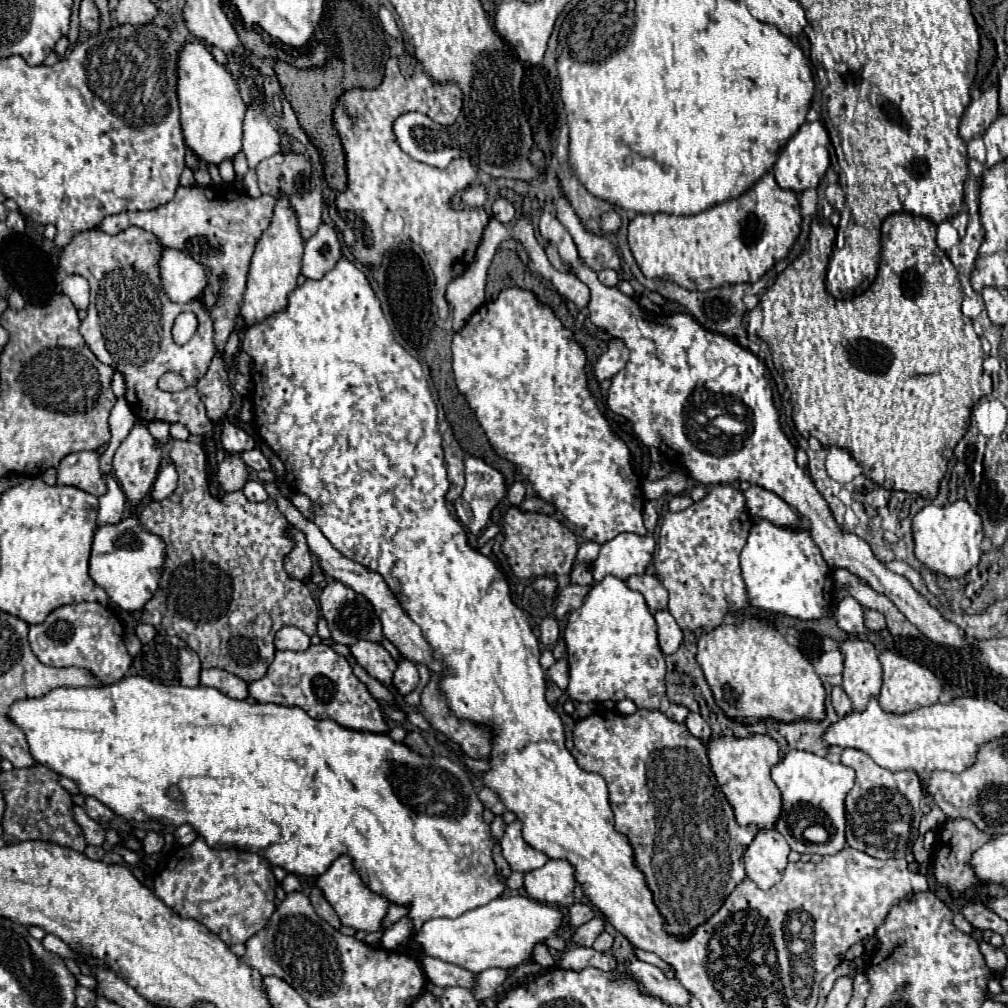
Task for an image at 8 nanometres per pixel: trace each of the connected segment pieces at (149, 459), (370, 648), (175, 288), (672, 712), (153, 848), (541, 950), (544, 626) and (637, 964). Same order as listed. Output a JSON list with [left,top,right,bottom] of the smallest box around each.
[[112,423,162,507],[350,641,396,687],[158,247,208,303],[666,705,688,723],[144,831,164,853],[532,943,556,967],[540,617,558,647],[626,959,692,1007]]

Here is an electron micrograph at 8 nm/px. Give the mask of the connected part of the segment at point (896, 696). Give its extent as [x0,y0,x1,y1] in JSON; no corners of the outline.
[878,651,942,713]

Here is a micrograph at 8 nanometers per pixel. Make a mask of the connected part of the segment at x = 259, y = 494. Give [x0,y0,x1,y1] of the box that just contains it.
[244,481,268,501]

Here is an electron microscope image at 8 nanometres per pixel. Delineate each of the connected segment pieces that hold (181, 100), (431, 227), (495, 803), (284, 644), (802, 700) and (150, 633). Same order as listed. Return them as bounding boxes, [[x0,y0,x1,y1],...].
[[176,39,246,165],[330,57,488,293],[478,787,506,815],[274,627,310,651],[696,619,826,725],[136,623,156,645]]

